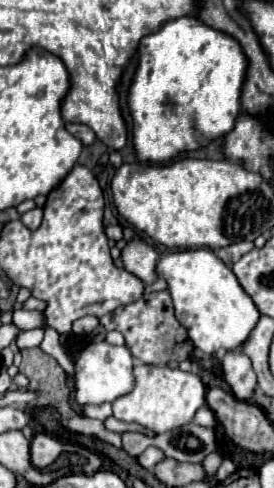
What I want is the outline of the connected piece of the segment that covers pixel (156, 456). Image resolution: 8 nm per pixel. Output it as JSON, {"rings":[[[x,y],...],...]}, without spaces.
{"rings":[[[147,448],[137,460],[139,460],[139,464],[141,464],[145,470],[153,472],[155,464],[159,464],[161,460],[165,460],[165,454],[163,454],[159,448]]]}

